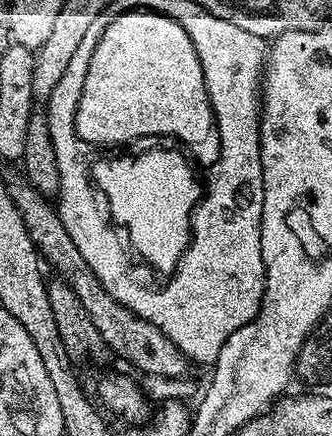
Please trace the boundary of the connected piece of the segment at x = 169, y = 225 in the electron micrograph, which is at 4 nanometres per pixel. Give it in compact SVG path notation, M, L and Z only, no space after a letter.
M159 147L138 153L134 157L95 160L91 179L109 203L111 220L128 231L137 253L152 268L170 275L190 241L193 211L201 200L202 185L180 152Z

